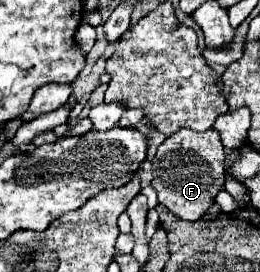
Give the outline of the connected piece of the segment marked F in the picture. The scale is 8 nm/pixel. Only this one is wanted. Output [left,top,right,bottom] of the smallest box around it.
[152,128,226,220]

